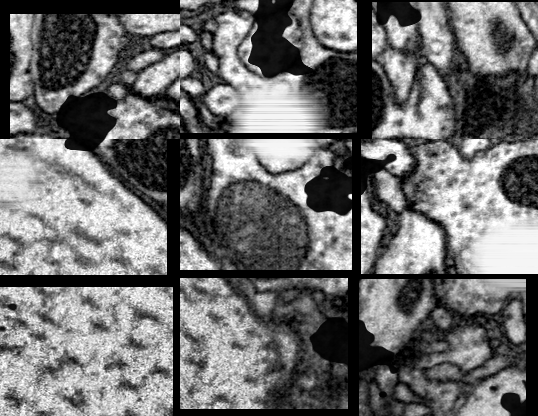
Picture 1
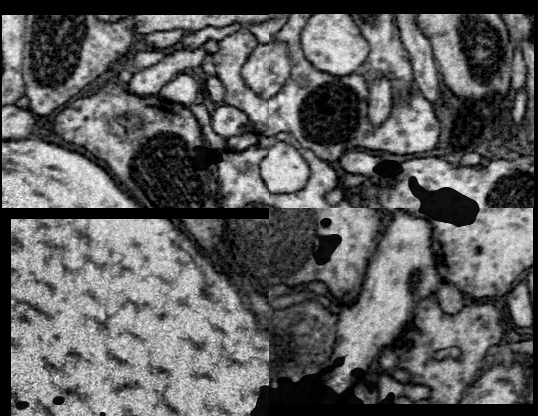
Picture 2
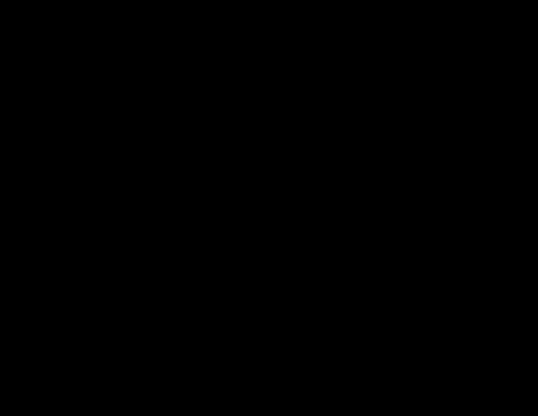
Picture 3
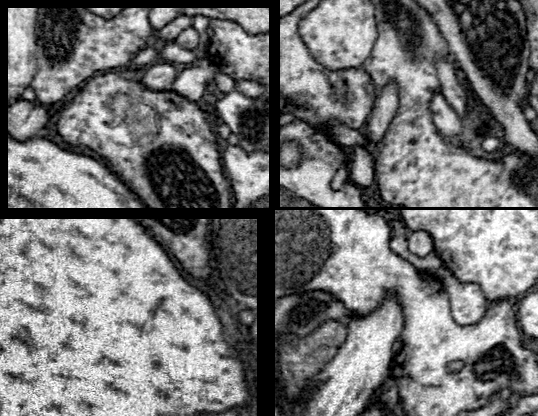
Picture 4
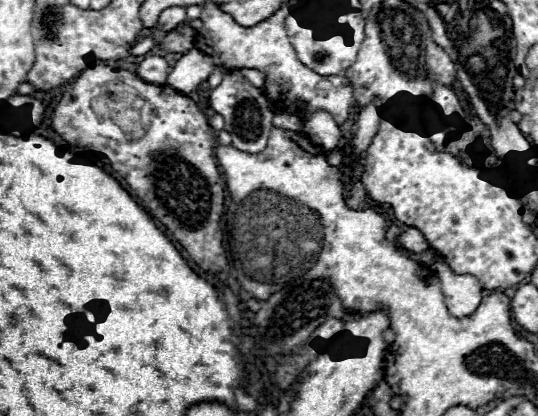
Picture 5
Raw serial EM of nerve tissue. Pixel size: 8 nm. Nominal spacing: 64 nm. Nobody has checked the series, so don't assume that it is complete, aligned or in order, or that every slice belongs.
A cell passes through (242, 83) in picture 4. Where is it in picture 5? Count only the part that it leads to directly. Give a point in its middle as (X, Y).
(256, 79)

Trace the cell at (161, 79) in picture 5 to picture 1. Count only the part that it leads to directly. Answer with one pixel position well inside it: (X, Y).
(153, 81)

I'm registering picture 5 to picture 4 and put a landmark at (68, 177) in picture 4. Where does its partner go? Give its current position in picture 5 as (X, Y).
(61, 169)

